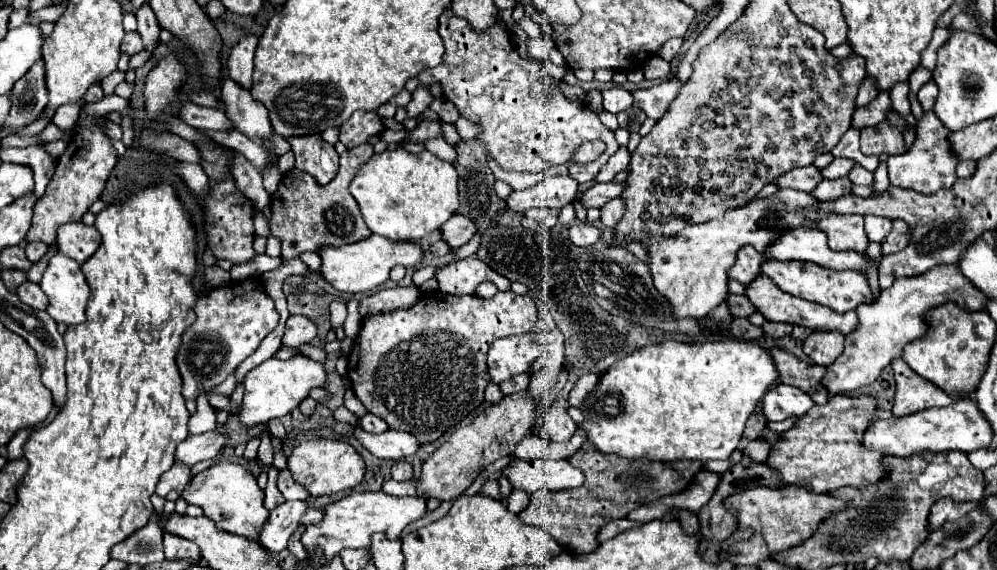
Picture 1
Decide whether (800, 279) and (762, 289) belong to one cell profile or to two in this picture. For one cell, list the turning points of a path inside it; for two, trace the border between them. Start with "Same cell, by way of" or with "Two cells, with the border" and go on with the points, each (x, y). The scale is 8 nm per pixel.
Two cells, with the border (761, 274), (770, 278), (771, 282), (775, 283), (775, 286), (778, 286), (782, 291), (790, 295), (829, 307)

